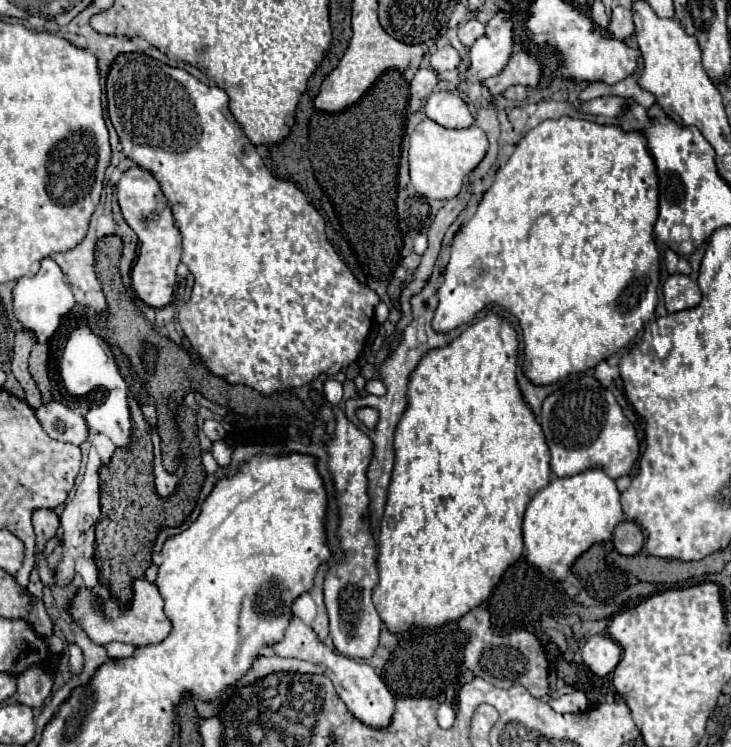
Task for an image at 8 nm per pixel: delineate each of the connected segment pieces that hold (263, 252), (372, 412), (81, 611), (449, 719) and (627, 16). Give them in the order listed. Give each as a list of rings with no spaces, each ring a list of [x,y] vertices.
[[[119,53],[109,69],[107,81],[105,81],[105,91],[107,91],[107,111],[109,119],[119,135],[119,141],[123,145],[123,155],[137,163],[141,169],[147,169],[157,183],[161,185],[163,195],[167,197],[167,207],[173,213],[175,225],[183,237],[183,257],[181,261],[187,265],[191,275],[195,277],[193,293],[191,299],[179,309],[179,325],[185,331],[187,339],[193,345],[193,351],[201,355],[203,363],[207,369],[219,377],[225,377],[229,383],[243,383],[253,387],[255,391],[263,395],[271,395],[275,391],[291,389],[291,387],[301,387],[305,383],[311,383],[317,379],[321,373],[325,375],[335,375],[353,363],[367,339],[367,333],[373,325],[373,313],[379,303],[379,295],[371,291],[369,287],[357,283],[349,267],[341,261],[337,255],[335,247],[329,243],[325,235],[325,221],[317,213],[313,205],[307,203],[305,195],[301,189],[295,187],[291,181],[283,181],[271,175],[271,171],[263,165],[261,155],[255,151],[255,145],[245,137],[243,129],[239,123],[233,119],[229,107],[227,107],[227,93],[219,89],[217,85],[205,85],[199,79],[195,79],[191,73],[179,67],[169,67],[149,55],[143,53]]]
[[[363,407],[357,409],[357,419],[367,427],[367,429],[375,429],[377,421],[379,421],[379,411],[373,407]]]
[[[147,579],[133,581],[133,597],[127,605],[121,607],[119,601],[111,595],[109,587],[101,583],[97,583],[93,589],[79,587],[69,603],[67,613],[71,613],[73,623],[77,623],[87,633],[87,637],[97,645],[107,645],[111,641],[129,643],[129,645],[159,643],[171,631],[171,623],[167,623],[167,617],[163,615],[163,597],[159,595],[159,589]]]
[[[443,703],[439,707],[439,711],[437,711],[437,721],[439,721],[439,725],[443,729],[449,729],[455,723],[455,711],[453,711],[453,707],[447,705],[447,703]]]
[[[622,6],[615,7],[612,10],[608,29],[616,39],[621,39],[621,41],[629,39],[635,33],[633,19],[631,19],[631,9],[625,9]]]

